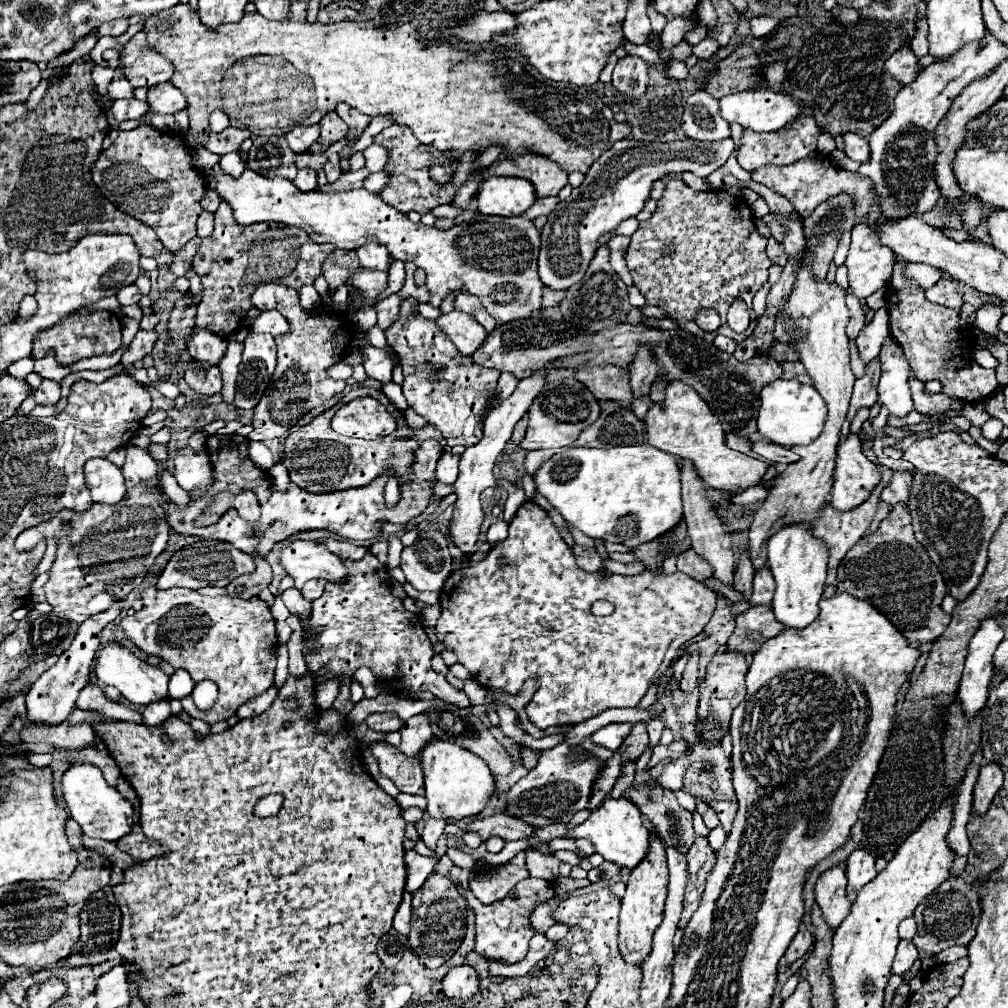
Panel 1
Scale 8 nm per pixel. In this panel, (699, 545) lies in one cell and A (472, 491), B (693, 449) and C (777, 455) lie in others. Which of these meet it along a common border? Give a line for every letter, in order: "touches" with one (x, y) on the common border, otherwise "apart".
A: apart
B: touches (695, 470)
C: apart

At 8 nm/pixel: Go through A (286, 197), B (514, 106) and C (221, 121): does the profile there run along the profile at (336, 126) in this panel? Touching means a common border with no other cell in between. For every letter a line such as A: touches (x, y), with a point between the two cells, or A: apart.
A: apart
B: touches (325, 114)
C: apart

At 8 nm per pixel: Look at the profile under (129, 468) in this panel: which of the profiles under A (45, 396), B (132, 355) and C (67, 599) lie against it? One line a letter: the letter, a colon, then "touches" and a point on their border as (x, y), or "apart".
A: apart
B: apart
C: touches (142, 484)

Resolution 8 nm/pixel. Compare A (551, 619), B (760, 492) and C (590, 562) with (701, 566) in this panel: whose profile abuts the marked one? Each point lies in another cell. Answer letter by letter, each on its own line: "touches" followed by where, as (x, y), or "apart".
A: touches (689, 575)
B: apart
C: apart

